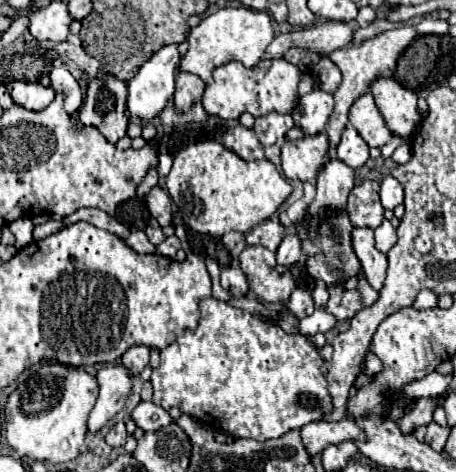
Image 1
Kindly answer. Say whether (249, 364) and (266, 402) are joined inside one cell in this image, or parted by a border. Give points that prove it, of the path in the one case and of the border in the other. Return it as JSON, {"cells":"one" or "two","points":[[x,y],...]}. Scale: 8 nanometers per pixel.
{"cells":"one","points":[[258,384]]}

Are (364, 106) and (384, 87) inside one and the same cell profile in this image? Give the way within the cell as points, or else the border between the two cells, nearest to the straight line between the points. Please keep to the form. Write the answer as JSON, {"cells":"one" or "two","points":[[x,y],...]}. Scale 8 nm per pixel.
{"cells":"two","points":[[369,91],[372,93],[376,106],[384,117],[393,136]]}

